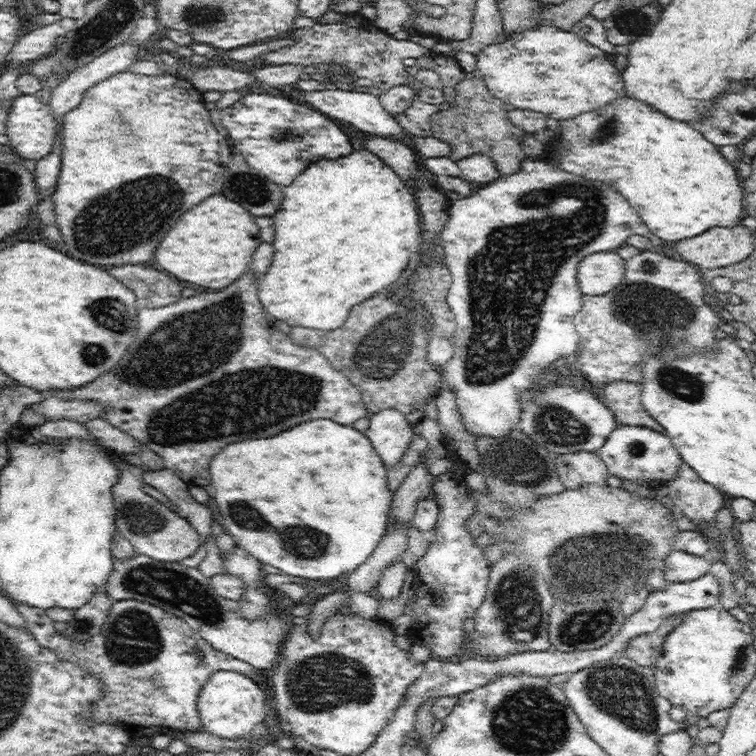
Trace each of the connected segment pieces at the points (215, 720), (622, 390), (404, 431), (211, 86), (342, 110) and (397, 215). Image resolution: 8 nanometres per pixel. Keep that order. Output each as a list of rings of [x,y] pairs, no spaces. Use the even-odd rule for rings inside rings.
[[[219,670],[202,686],[198,694],[197,709],[204,731],[221,738],[244,738],[263,724],[266,694],[257,680],[233,670]]]
[[[612,382],[604,390],[605,405],[614,413],[617,422],[622,424],[640,424],[661,430],[662,426],[652,418],[642,403],[642,390],[638,384],[630,382]]]
[[[388,409],[369,415],[370,425],[365,430],[386,469],[396,466],[412,440],[411,425],[399,411]]]
[[[212,66],[198,70],[189,81],[201,92],[218,90],[222,93],[240,90],[244,86],[256,84],[256,75],[242,72],[230,66]]]
[[[294,87],[294,93],[300,94],[305,102],[310,102],[310,106],[314,107],[316,110],[327,114],[332,119],[338,119],[346,123],[354,125],[358,130],[364,133],[369,133],[372,135],[377,135],[378,137],[386,138],[400,138],[408,139],[409,136],[406,134],[405,129],[399,126],[399,123],[395,120],[382,103],[378,96],[374,93],[357,93],[350,92],[340,89],[335,90],[322,90],[322,91],[302,91]]]
[[[353,150],[337,159],[312,161],[283,188],[280,208],[271,216],[275,228],[274,262],[260,278],[258,294],[266,312],[288,325],[318,331],[344,326],[354,304],[370,299],[398,280],[412,252],[420,252],[418,202],[402,179],[369,150]]]

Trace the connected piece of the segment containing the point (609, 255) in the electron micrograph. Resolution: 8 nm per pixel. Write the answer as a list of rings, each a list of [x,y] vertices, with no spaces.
[[[602,251],[585,256],[578,266],[578,286],[582,294],[603,295],[622,282],[625,260],[617,251]]]

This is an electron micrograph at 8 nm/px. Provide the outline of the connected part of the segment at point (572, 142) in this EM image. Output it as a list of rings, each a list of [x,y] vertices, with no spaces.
[[[629,96],[616,98],[606,106],[584,112],[571,120],[564,120],[560,125],[557,132],[560,139],[551,139],[552,145],[556,143],[554,150],[562,156],[556,163],[572,174],[612,184],[638,210],[650,232],[654,232],[668,244],[674,246],[678,241],[698,236],[714,226],[731,228],[739,223],[745,200],[743,188],[738,181],[738,172],[722,160],[720,152],[716,152],[714,146],[706,142],[700,132],[692,130],[690,126],[674,122],[672,118],[658,114],[658,110],[654,110],[649,104]]]

